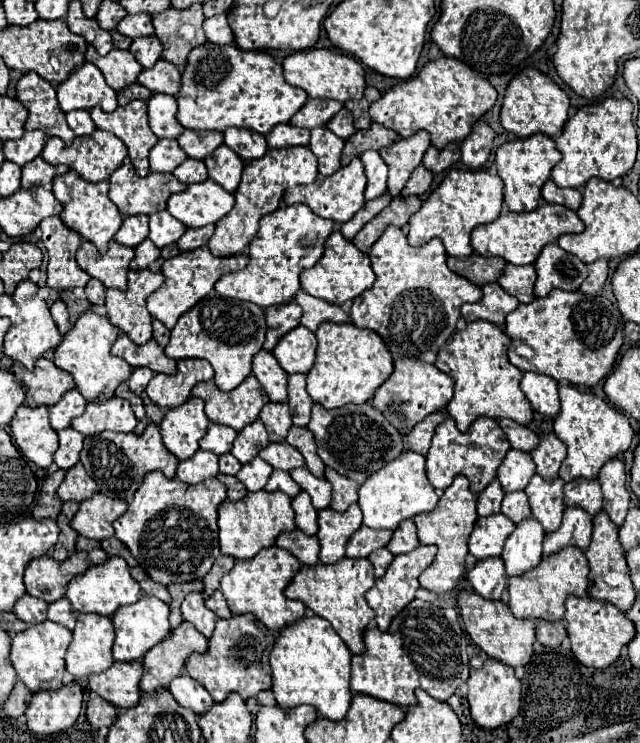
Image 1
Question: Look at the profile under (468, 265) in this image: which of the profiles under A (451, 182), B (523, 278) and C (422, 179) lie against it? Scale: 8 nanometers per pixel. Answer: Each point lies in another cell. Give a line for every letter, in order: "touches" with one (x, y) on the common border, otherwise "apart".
A: touches (460, 257)
B: touches (502, 273)
C: apart

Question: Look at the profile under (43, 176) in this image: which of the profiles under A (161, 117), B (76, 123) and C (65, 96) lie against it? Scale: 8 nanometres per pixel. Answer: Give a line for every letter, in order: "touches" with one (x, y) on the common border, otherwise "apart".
A: apart
B: apart
C: apart

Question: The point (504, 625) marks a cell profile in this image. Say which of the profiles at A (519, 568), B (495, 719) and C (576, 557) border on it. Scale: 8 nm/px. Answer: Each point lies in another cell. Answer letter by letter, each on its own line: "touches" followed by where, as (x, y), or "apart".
A: apart
B: touches (500, 662)
C: touches (516, 617)

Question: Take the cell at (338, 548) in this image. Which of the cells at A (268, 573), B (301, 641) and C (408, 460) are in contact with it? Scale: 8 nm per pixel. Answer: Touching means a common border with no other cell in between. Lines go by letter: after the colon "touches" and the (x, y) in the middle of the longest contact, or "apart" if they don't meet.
A: apart
B: apart
C: touches (361, 512)

